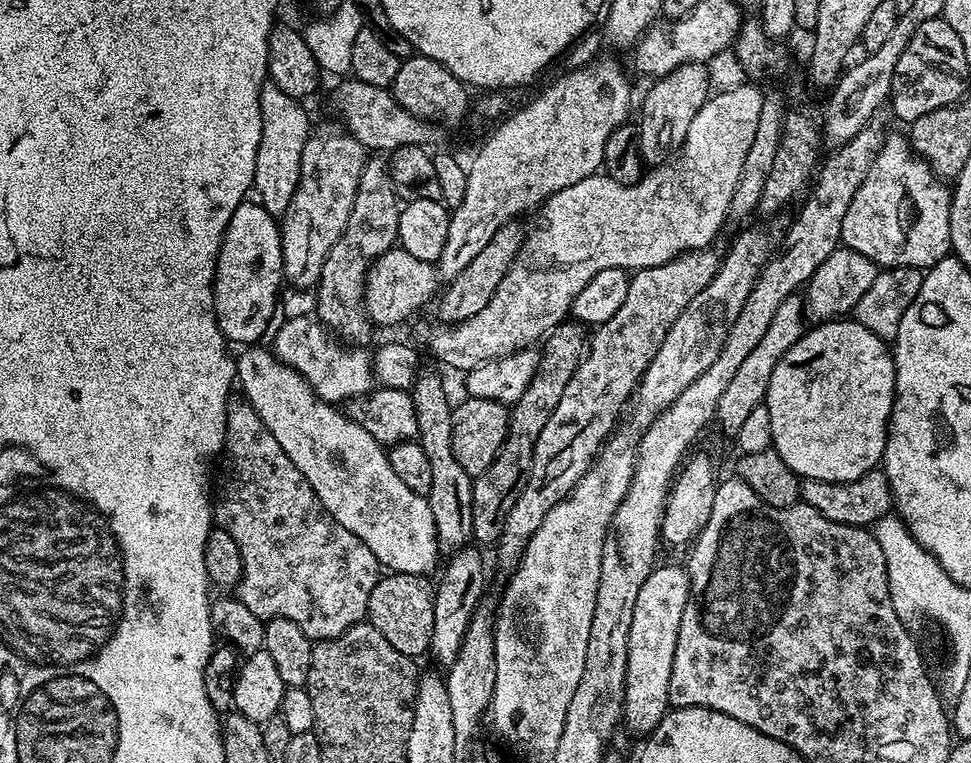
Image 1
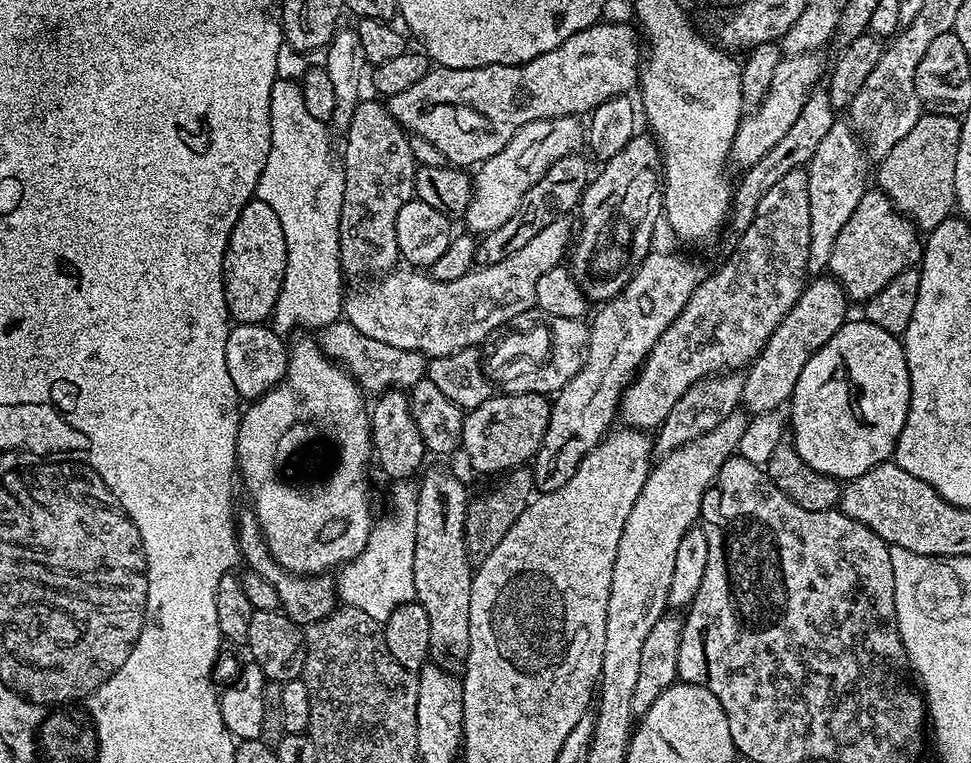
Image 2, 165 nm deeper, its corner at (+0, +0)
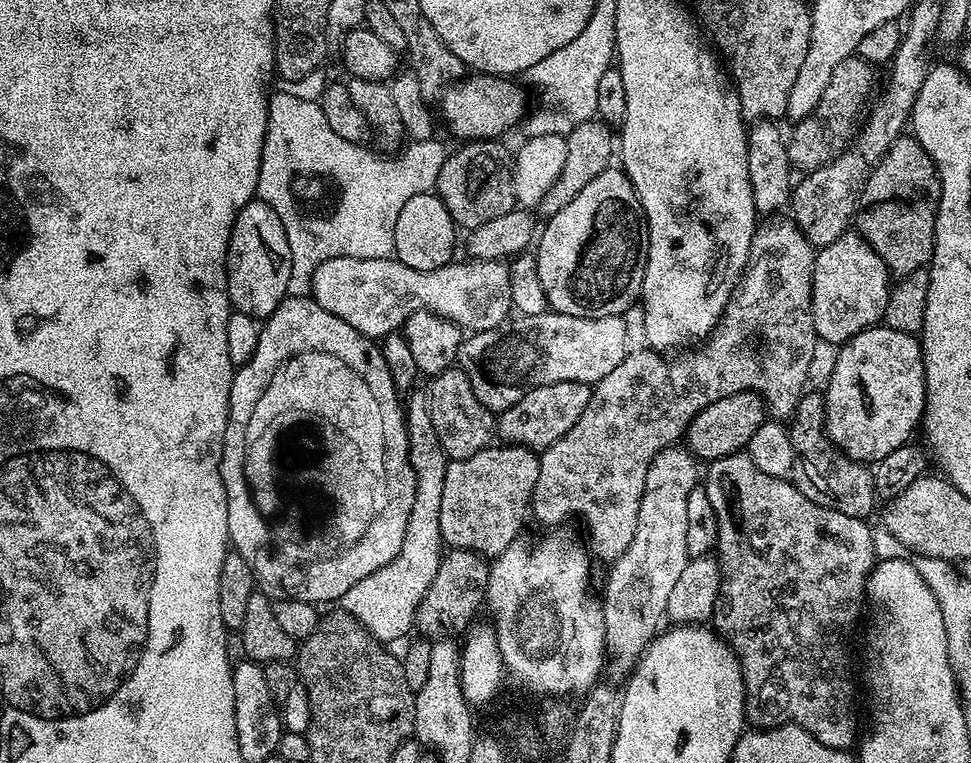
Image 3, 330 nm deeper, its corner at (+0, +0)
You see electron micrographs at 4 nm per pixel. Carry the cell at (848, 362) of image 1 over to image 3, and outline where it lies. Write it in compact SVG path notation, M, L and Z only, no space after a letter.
M887 326L867 328L854 338L839 345L832 373L828 376L828 389L823 389L825 428L836 446L851 460L878 462L894 450L905 447L912 431L921 427L926 402L926 378L924 377L924 355L916 336Z

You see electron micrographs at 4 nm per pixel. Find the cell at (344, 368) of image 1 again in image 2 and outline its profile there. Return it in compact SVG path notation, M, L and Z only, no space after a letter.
M343 318L319 329L318 343L321 351L344 368L368 394L379 394L389 390L411 390L426 376L426 357L421 352L398 350L398 346L389 346L386 342L366 338L362 330L354 330L352 323Z

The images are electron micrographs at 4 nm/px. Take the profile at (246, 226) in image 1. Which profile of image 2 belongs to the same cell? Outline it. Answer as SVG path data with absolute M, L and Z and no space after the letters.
M251 199L238 214L224 252L224 293L229 317L238 324L264 324L271 317L282 290L286 270L286 238L278 214L266 202Z

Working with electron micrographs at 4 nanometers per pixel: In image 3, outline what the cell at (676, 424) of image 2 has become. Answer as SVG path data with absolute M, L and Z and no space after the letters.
M675 444L670 447L663 448L654 458L651 463L650 470L646 474L646 488L643 490L642 502L639 503L638 508L638 521L634 530L634 537L631 538L631 544L623 551L622 555L618 559L614 560L609 565L609 572L604 584L604 590L600 593L601 608L603 610L604 618L604 655L606 657L606 672L607 675L612 675L613 681L620 680L619 682L627 681L628 677L631 676L636 664L640 661L640 655L648 648L648 643L655 640L658 633L661 631L662 625L665 623L667 612L665 610L666 603L669 602L671 589L678 582L679 575L682 574L686 565L689 562L688 547L686 546L686 531L687 531L687 499L690 496L690 491L698 486L700 473L698 474L698 462L694 455L688 451L687 447Z

